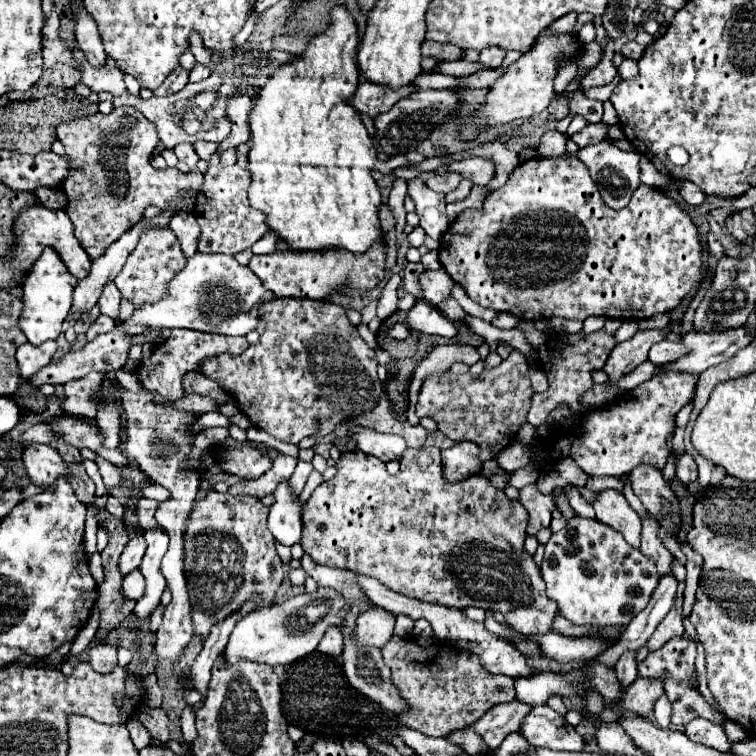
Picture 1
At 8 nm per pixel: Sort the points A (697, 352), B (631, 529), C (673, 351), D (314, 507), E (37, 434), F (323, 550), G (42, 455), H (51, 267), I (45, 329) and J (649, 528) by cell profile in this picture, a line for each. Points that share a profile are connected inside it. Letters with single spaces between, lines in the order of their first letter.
A
B
C
D F
E
G
H I
J

